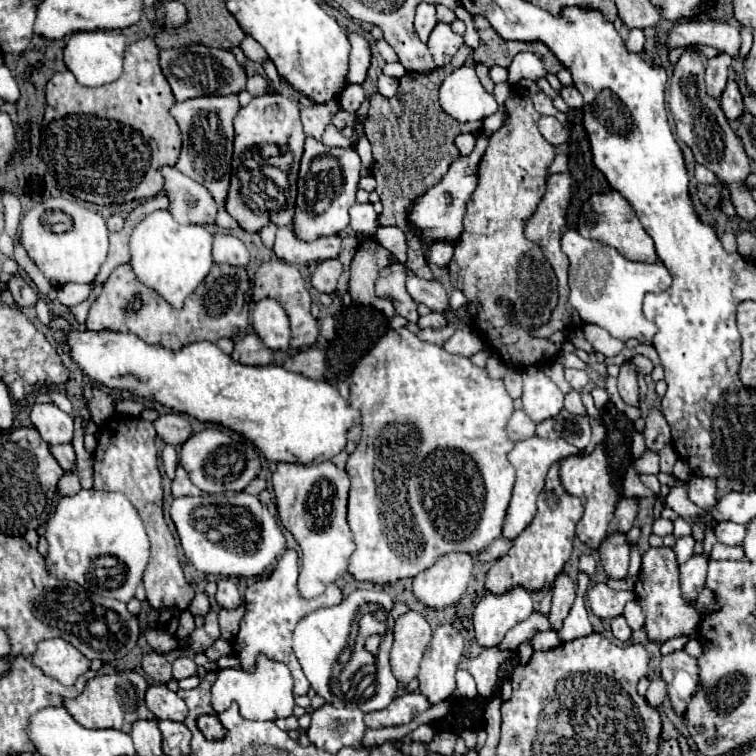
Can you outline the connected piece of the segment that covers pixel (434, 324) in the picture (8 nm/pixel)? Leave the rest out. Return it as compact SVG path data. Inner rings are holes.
M428 313L426 317L420 317L418 319L418 327L424 329L424 327L432 327L432 329L442 329L448 325L448 319L444 313Z

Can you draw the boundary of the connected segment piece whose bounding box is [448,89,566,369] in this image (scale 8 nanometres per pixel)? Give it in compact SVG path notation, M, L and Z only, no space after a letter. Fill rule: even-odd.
M514 89L512 97L508 97L504 103L504 109L508 117L504 125L488 139L488 147L478 169L480 181L464 217L466 231L454 247L454 257L448 265L448 271L452 285L464 291L468 301L478 299L482 303L482 311L474 321L474 329L496 347L500 359L506 365L518 369L534 363L550 363L566 339L564 333L538 339L524 331L530 323L546 323L558 301L556 275L550 263L542 255L540 247L524 235L524 223L534 213L544 195L546 169L556 157L556 147L540 135L540 113L534 109L530 97L526 97L520 89ZM498 299L514 305L520 323L508 323Z

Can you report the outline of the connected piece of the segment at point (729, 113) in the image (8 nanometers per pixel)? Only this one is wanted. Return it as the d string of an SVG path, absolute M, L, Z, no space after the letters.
M732 79L728 81L722 97L720 97L720 105L722 105L722 111L726 113L726 117L730 121L734 121L736 117L742 115L744 111L744 105L742 105L742 95L740 95L740 89L738 89L738 83Z

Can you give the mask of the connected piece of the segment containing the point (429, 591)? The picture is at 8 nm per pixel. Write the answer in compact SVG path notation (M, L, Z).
M452 551L442 555L432 567L414 577L412 589L418 601L428 607L442 609L460 601L472 573L472 557Z

